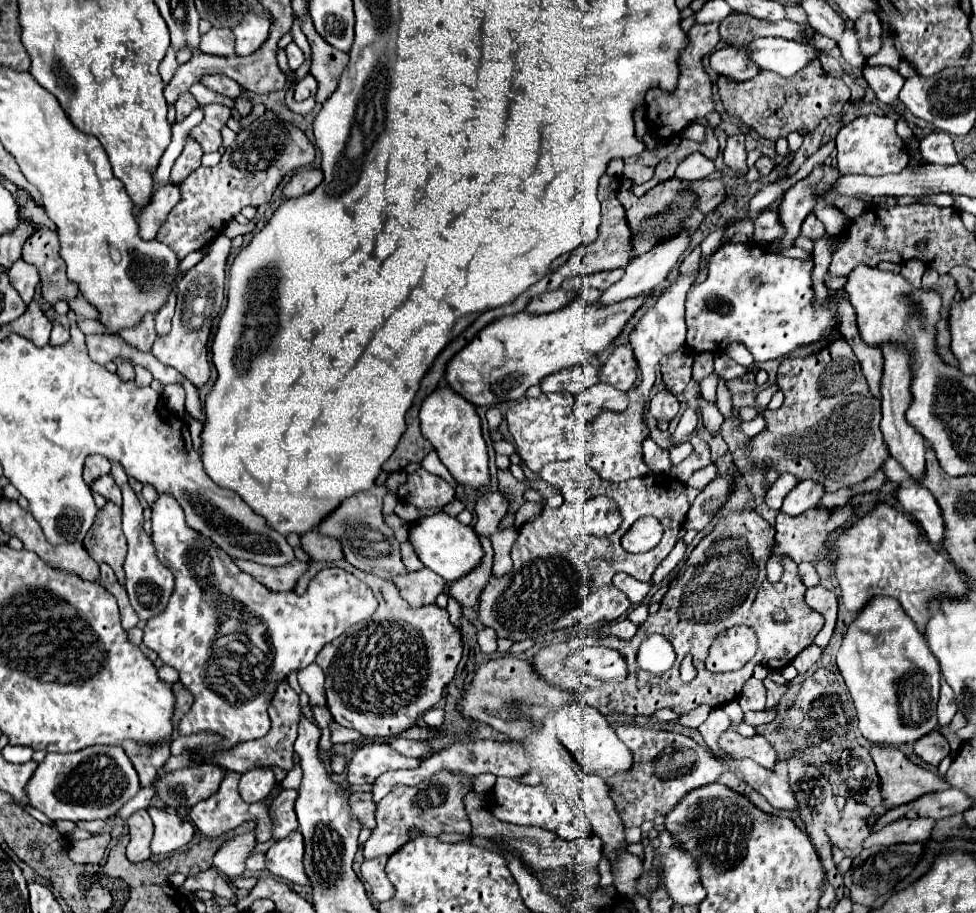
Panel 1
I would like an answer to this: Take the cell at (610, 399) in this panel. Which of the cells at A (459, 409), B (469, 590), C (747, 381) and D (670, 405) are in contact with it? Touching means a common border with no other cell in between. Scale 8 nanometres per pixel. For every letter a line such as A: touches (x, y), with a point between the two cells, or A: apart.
A: apart
B: apart
C: apart
D: apart

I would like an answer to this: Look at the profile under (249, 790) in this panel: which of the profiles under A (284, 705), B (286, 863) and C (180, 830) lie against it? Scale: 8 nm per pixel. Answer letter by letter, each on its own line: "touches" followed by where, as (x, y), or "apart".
A: touches (255, 766)
B: apart
C: apart

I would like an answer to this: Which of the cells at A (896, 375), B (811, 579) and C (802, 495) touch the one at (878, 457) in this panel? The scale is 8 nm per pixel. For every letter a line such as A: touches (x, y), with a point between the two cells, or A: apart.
A: touches (881, 432)
B: apart
C: touches (815, 481)

